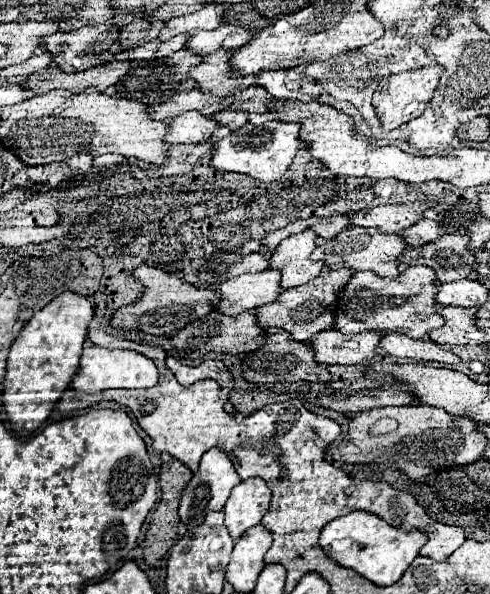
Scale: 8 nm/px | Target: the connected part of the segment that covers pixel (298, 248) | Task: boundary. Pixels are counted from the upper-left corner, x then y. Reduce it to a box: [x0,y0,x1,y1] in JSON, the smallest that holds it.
[271,231,325,289]

